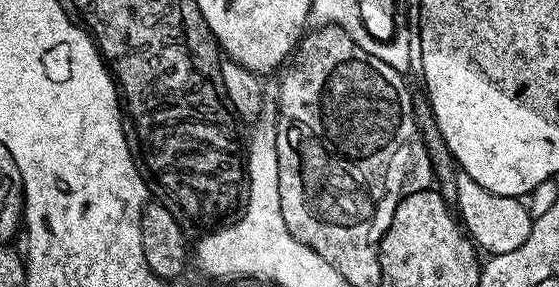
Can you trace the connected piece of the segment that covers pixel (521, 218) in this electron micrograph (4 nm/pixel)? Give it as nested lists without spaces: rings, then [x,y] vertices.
[[[463,173],[456,175],[456,183],[457,199],[454,205],[457,210],[460,209],[459,222],[468,238],[481,252],[488,251],[484,253],[489,256],[510,253],[510,249],[518,249],[518,245],[522,245],[522,241],[530,237],[534,216],[519,198],[490,193],[490,189],[482,189],[478,181]]]

